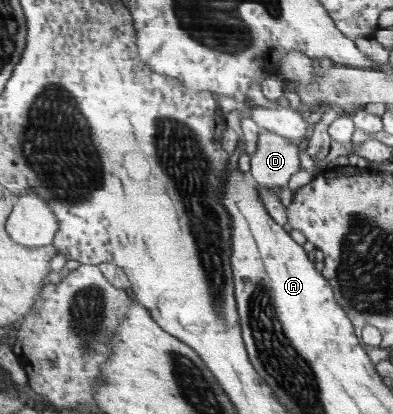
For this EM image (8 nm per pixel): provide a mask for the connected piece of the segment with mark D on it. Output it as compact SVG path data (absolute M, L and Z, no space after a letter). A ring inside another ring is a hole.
M260 130L255 154L251 156L252 177L259 182L261 188L283 188L292 180L296 172L300 172L300 150L303 144L291 138L268 130Z

